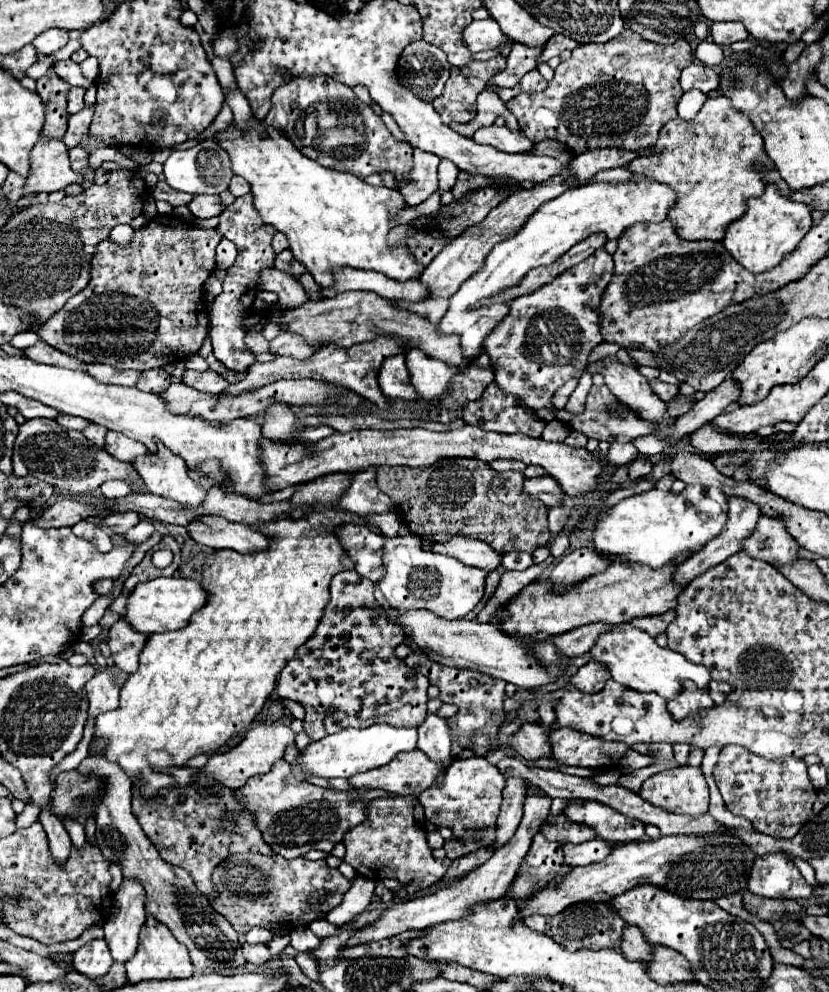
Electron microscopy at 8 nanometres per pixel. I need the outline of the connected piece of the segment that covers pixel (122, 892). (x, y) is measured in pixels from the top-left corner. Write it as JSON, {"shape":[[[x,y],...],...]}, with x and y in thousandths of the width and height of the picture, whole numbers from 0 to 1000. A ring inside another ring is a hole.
{"shape":[[[148,885],[139,899],[131,927],[124,931],[127,950],[139,970],[151,972],[165,958],[165,942],[175,929],[175,895],[163,885]]]}

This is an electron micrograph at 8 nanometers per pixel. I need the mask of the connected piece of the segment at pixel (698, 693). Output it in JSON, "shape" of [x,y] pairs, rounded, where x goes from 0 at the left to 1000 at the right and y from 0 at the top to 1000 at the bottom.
{"shape":[[[826,685],[821,700],[805,708],[805,716],[809,718],[809,722],[814,726],[838,722],[846,714],[855,714],[855,712],[860,712],[860,706],[855,702],[855,694],[843,694],[834,685]]]}

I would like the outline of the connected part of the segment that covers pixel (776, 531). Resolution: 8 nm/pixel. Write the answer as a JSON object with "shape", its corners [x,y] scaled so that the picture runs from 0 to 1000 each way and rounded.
{"shape":[[[918,520],[911,536],[899,544],[896,554],[903,556],[903,560],[923,565],[928,569],[949,569],[961,563],[964,550],[959,548],[961,546],[952,540],[952,536],[947,536],[942,524]]]}

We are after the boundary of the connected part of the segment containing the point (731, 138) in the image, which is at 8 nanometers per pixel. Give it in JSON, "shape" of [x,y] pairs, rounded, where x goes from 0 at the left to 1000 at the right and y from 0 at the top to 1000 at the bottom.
{"shape":[[[875,97],[853,99],[846,113],[834,123],[824,123],[821,119],[814,119],[807,125],[802,125],[795,133],[795,141],[790,149],[795,151],[793,155],[773,157],[764,161],[759,165],[759,171],[768,175],[778,175],[788,181],[797,181],[809,190],[817,190],[819,200],[814,210],[807,214],[807,220],[817,228],[817,236],[826,242],[872,242],[875,230],[884,222],[899,216],[901,202],[918,198],[918,194],[925,188],[918,181],[918,177],[932,169],[932,163],[923,155],[918,135],[908,129],[908,125],[903,125],[899,117],[884,113]]]}

